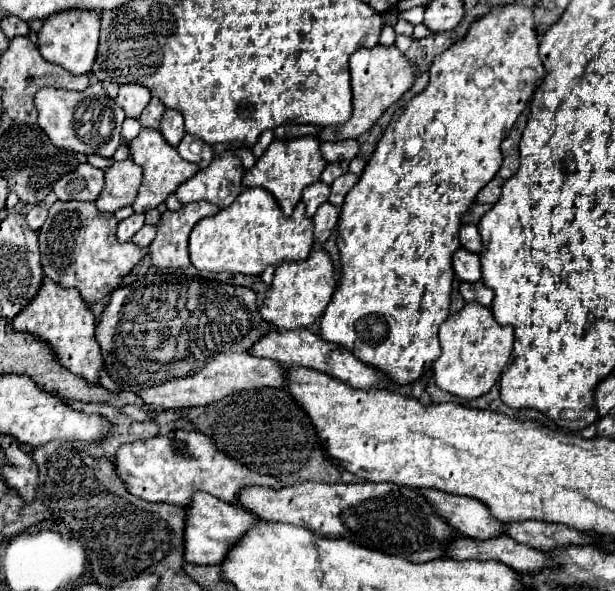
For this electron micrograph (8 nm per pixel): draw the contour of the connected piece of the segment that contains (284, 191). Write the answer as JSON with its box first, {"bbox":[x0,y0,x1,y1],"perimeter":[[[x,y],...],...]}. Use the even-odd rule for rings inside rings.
{"bbox":[243,136,325,216],"perimeter":[[[303,136],[283,142],[281,139],[274,139],[267,152],[257,160],[257,164],[243,174],[243,186],[259,186],[265,188],[275,196],[285,216],[291,216],[295,204],[301,200],[301,192],[305,186],[319,180],[323,168],[325,168],[323,154],[319,152],[319,140],[315,136]]]}

